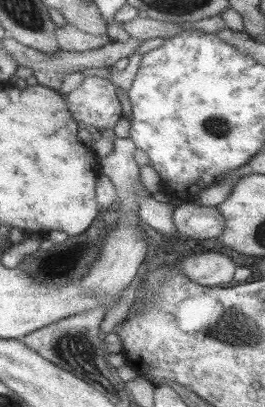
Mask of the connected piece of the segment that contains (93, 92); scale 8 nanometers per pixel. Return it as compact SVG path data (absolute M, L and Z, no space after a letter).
M84 78L80 86L67 94L67 105L76 121L97 129L116 129L125 115L114 84L107 78Z

